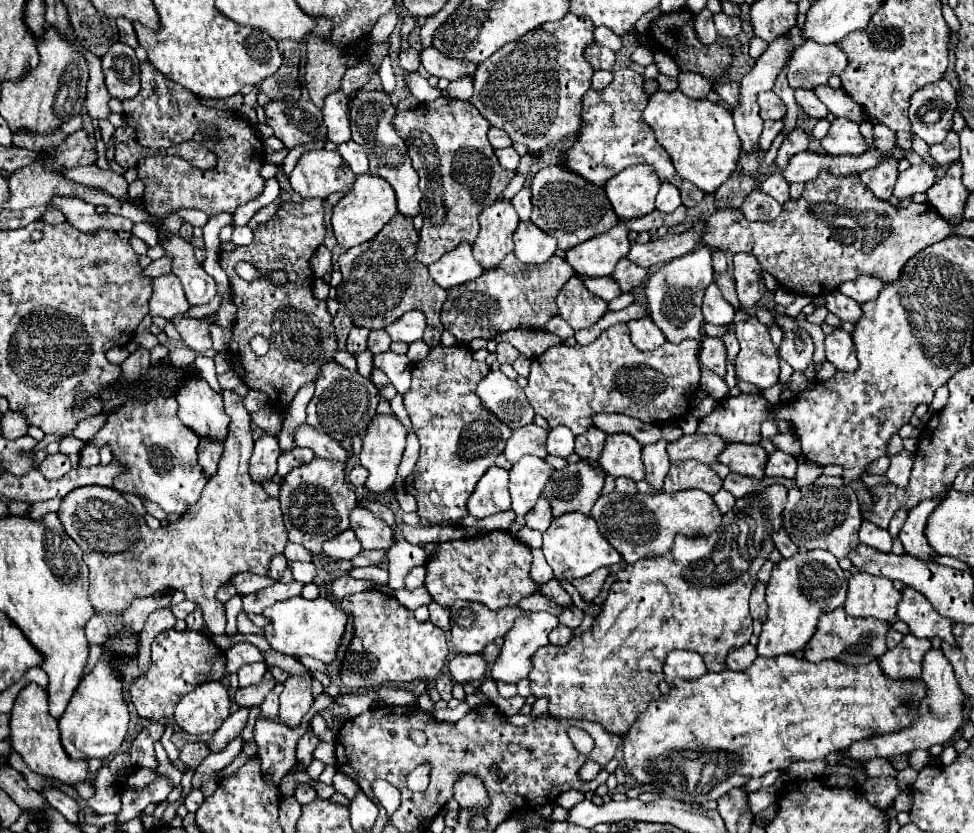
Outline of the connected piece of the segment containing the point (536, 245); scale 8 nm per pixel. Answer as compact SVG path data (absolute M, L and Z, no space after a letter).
M531 220L519 222L519 228L513 234L515 242L515 256L521 262L531 262L531 264L543 264L547 262L555 250L557 242L549 234L543 234Z

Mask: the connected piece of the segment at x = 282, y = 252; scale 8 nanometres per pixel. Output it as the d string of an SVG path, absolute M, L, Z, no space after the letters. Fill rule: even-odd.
M307 198L301 204L295 202L283 202L279 206L279 210L275 212L275 216L261 224L259 228L253 230L255 238L249 246L237 246L233 252L223 252L219 258L221 268L227 272L229 282L231 282L231 290L233 290L233 302L237 306L237 322L233 326L233 340L229 344L229 360L233 364L233 370L239 374L239 378L251 388L251 390L259 390L265 392L269 396L269 404L277 404L283 402L287 404L289 400L293 400L293 396L297 394L297 390L307 384L313 382L317 378L319 368L333 360L333 354L337 352L337 340L335 340L335 332L333 332L333 318L327 312L327 304L317 300L311 292L311 284L313 284L313 272L309 268L309 260L315 254L315 250L323 244L325 238L325 226L323 226L323 200L321 198ZM237 262L249 262L253 264L261 276L253 282L245 282L237 276L235 272L235 264ZM273 270L281 270L287 274L287 284L273 284L269 282L269 274ZM253 336L265 336L269 340L269 352L265 356L257 356L249 342Z

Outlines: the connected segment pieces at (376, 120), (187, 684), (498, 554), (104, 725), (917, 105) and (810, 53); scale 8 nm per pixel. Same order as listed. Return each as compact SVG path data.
M357 92L351 100L351 132L353 140L365 146L369 156L369 174L377 174L391 184L397 196L397 210L399 214L413 218L421 212L421 190L417 186L417 174L411 166L411 158L407 156L405 142L395 134L391 126L391 118L395 116L395 104L389 100L385 92Z
M167 630L161 632L151 646L151 666L145 676L141 676L133 688L131 688L131 700L139 712L141 718L149 720L169 720L171 714L175 712L177 702L189 694L195 686L217 680L221 682L225 678L225 652L217 648L211 638L199 634L199 632L177 632L177 630Z
M503 530L485 532L475 538L441 542L437 552L427 562L425 588L431 598L445 608L451 608L461 598L481 602L491 610L499 610L505 606L515 606L521 598L537 590L535 582L531 582L529 566L531 550L523 542L517 542L517 538Z
M121 632L103 644L103 654L97 666L81 680L79 688L75 690L73 698L67 704L65 714L59 718L61 742L71 758L81 758L81 760L101 758L103 760L119 750L127 734L129 708L123 698L123 676L115 668L115 660L137 658L137 654L139 654L139 638L129 632Z
M939 80L933 86L925 86L923 90L911 96L909 120L911 132L923 138L927 144L943 142L953 126L955 112L955 88L949 80Z
M805 42L793 50L793 58L787 62L787 80L793 90L815 88L827 84L835 74L841 74L847 66L847 56L837 44Z

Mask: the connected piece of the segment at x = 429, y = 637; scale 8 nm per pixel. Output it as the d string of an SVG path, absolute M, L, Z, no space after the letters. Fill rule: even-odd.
M369 590L369 592L351 594L351 596L343 598L339 602L339 606L349 616L353 616L353 640L349 644L351 650L347 650L347 654L341 662L341 670L339 670L339 678L341 678L343 686L347 686L351 690L369 690L369 688L381 686L383 682L407 684L407 682L415 682L415 680L433 680L439 676L439 672L447 660L445 632L439 630L437 626L431 626L431 622L417 622L413 612L407 610L405 606L401 606L395 596L389 596L389 594L383 594L377 590Z

